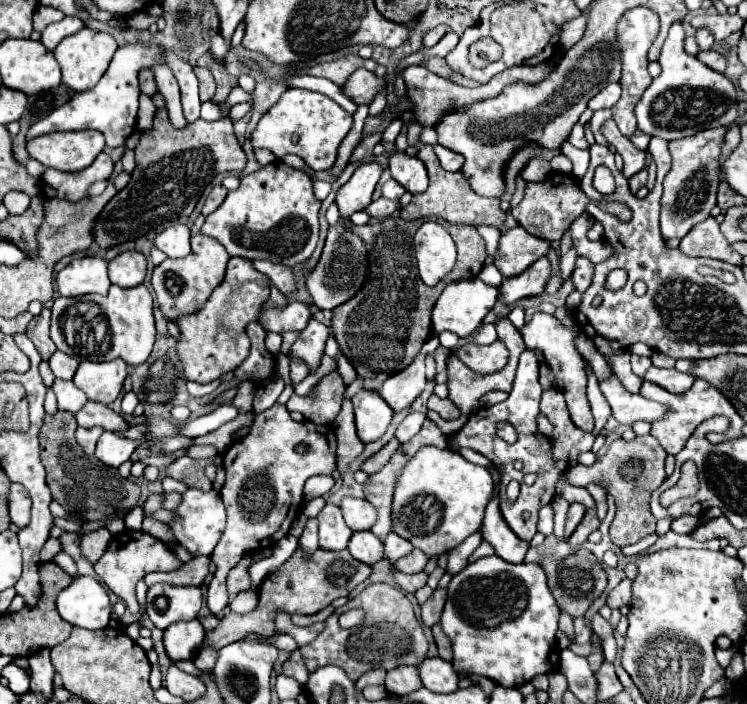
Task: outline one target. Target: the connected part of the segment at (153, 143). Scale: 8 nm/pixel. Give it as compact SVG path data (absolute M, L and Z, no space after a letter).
M166 110L156 112L154 128L150 132L142 132L134 152L138 170L132 172L128 188L120 190L96 220L94 236L96 244L102 248L136 240L166 222L186 220L216 174L242 172L246 166L246 154L238 144L228 118L216 122L196 120L184 130L176 130L168 122Z

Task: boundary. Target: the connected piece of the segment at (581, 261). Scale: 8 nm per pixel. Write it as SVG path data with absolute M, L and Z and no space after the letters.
M578 258L576 260L576 268L572 272L572 282L574 282L574 288L578 292L584 292L590 282L592 282L592 274L594 274L594 264L588 262L586 258Z

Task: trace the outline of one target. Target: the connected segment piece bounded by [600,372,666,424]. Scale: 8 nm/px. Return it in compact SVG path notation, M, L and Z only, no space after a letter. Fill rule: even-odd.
M613 372L608 380L600 384L600 390L602 390L602 394L606 396L606 400L612 408L612 416L620 424L634 424L636 420L654 422L656 418L660 418L660 414L666 414L664 406L650 402L640 394L626 392Z

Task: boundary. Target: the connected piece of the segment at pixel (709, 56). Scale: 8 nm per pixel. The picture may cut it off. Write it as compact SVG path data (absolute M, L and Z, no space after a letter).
M706 50L706 52L698 52L696 56L700 62L704 62L708 68L716 70L716 72L724 72L726 70L726 56L722 56L716 50Z

